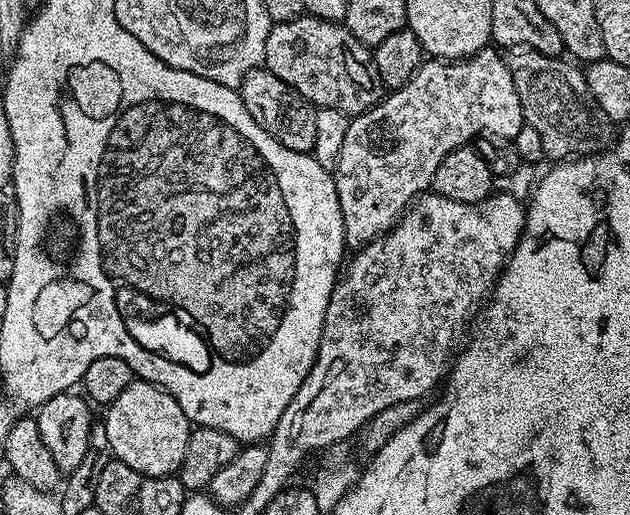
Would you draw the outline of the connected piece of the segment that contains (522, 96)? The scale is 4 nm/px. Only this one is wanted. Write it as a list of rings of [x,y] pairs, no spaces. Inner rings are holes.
[[[510,47],[504,60],[509,66],[511,81],[515,81],[515,93],[519,93],[519,105],[523,109],[525,122],[528,127],[535,129],[535,133],[539,133],[540,139],[543,140],[546,160],[568,161],[582,155],[596,155],[614,142],[614,124],[610,123],[603,109],[599,109],[595,97],[591,97],[587,89],[585,72],[580,66],[574,65],[568,58],[544,55],[530,47]]]

